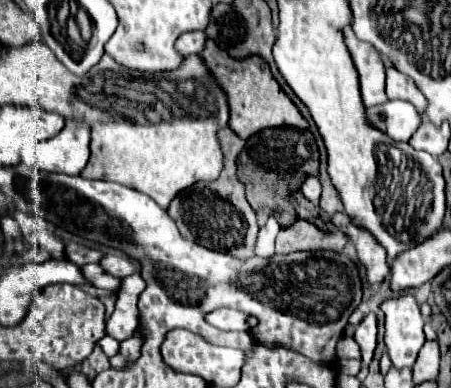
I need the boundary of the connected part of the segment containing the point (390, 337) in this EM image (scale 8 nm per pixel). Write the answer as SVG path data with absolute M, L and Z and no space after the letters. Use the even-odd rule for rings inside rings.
M406 291L400 295L388 297L380 305L384 313L384 343L388 355L396 369L412 367L420 347L424 345L424 319L418 311L416 297Z

